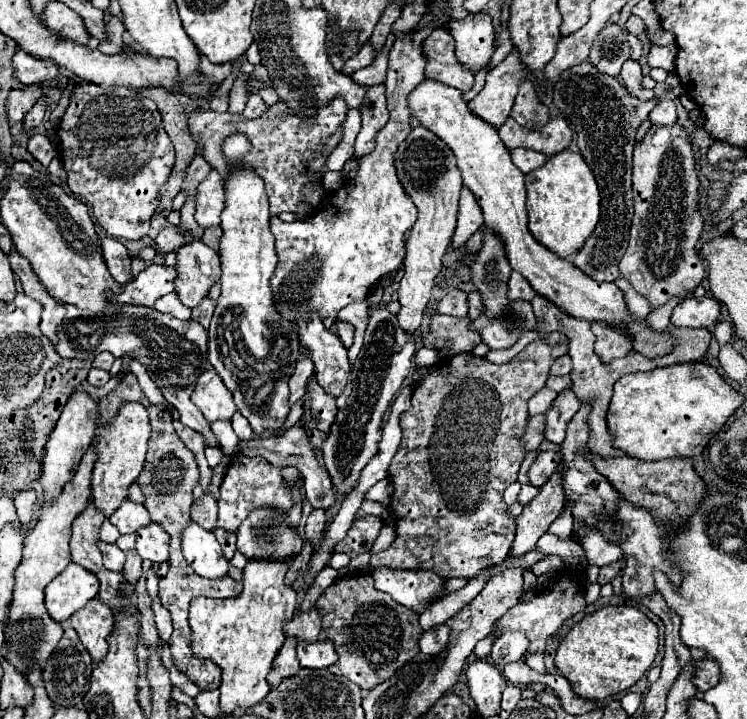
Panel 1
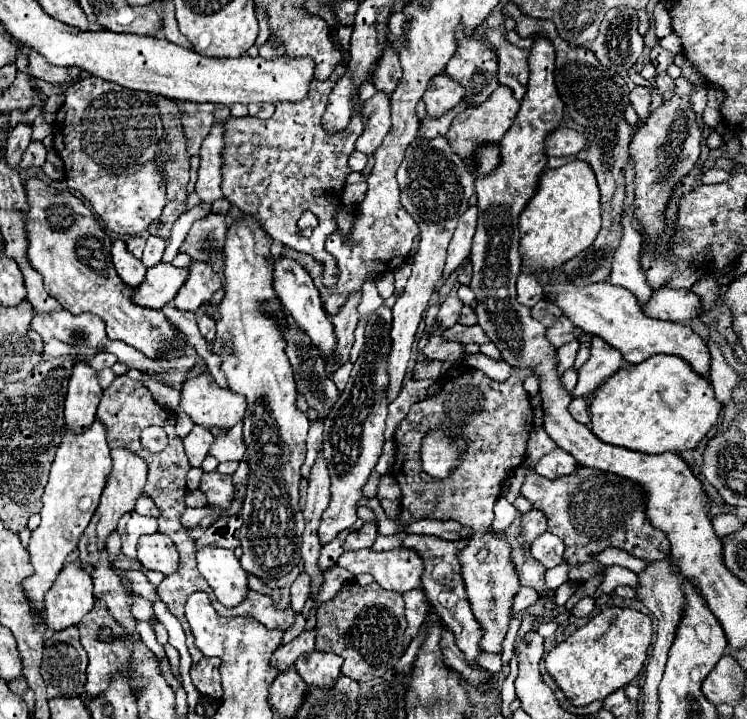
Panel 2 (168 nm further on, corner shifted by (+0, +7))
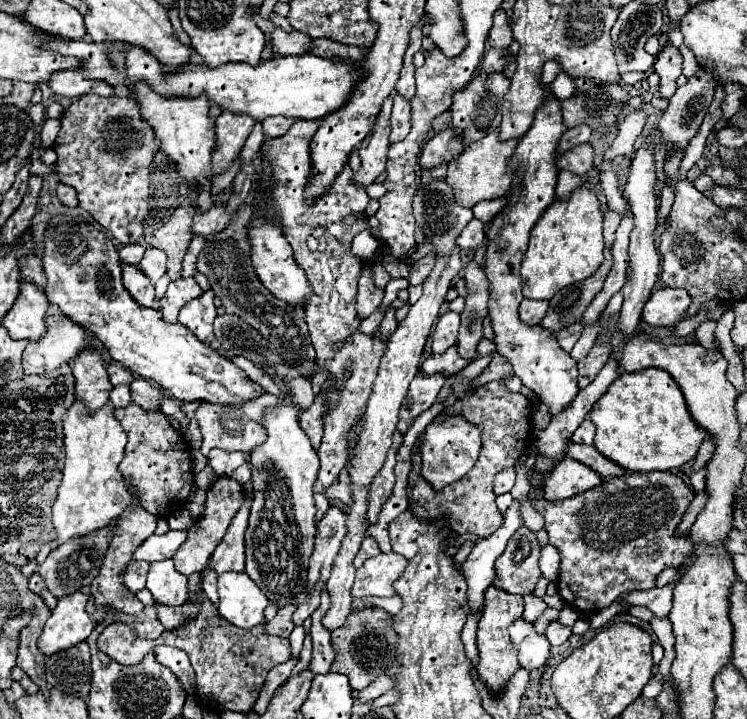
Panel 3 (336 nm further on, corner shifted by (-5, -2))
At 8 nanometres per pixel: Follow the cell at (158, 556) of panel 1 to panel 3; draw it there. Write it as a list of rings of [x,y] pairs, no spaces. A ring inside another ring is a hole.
[[[172,560],[150,564],[146,588],[164,606],[182,606],[188,600],[188,580],[174,570]]]

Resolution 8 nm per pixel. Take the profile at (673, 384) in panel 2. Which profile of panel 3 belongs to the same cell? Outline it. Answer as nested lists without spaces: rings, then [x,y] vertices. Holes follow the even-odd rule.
[[[658,368],[620,374],[590,410],[590,420],[596,426],[594,448],[630,472],[674,470],[690,462],[698,446],[708,438],[692,420],[680,386],[670,374]]]

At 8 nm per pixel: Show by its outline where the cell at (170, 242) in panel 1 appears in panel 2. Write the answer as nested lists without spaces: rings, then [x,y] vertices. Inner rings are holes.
[[[147,237],[147,245],[145,245],[141,261],[145,263],[145,267],[153,267],[161,261],[163,251],[165,251],[165,241],[161,237]]]

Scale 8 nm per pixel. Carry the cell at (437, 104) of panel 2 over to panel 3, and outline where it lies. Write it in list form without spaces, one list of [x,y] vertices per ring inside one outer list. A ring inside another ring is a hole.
[[[448,128],[424,144],[420,156],[420,168],[432,170],[440,164],[450,164],[460,156],[460,152],[462,152],[462,142],[458,142],[458,138],[454,138],[452,128]]]

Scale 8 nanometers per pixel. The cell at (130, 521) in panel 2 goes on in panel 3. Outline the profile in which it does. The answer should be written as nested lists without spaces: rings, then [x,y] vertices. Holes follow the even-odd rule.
[[[168,530],[166,534],[158,536],[152,534],[134,554],[134,560],[146,560],[146,562],[158,562],[174,558],[178,548],[186,542],[186,530]]]

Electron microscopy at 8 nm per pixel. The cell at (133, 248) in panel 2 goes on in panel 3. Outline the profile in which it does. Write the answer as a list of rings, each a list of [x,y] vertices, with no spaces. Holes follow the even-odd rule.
[[[128,244],[128,246],[122,246],[120,248],[120,260],[124,262],[124,264],[132,264],[132,266],[138,266],[138,262],[142,260],[142,256],[144,256],[144,246],[140,246],[140,244]]]

